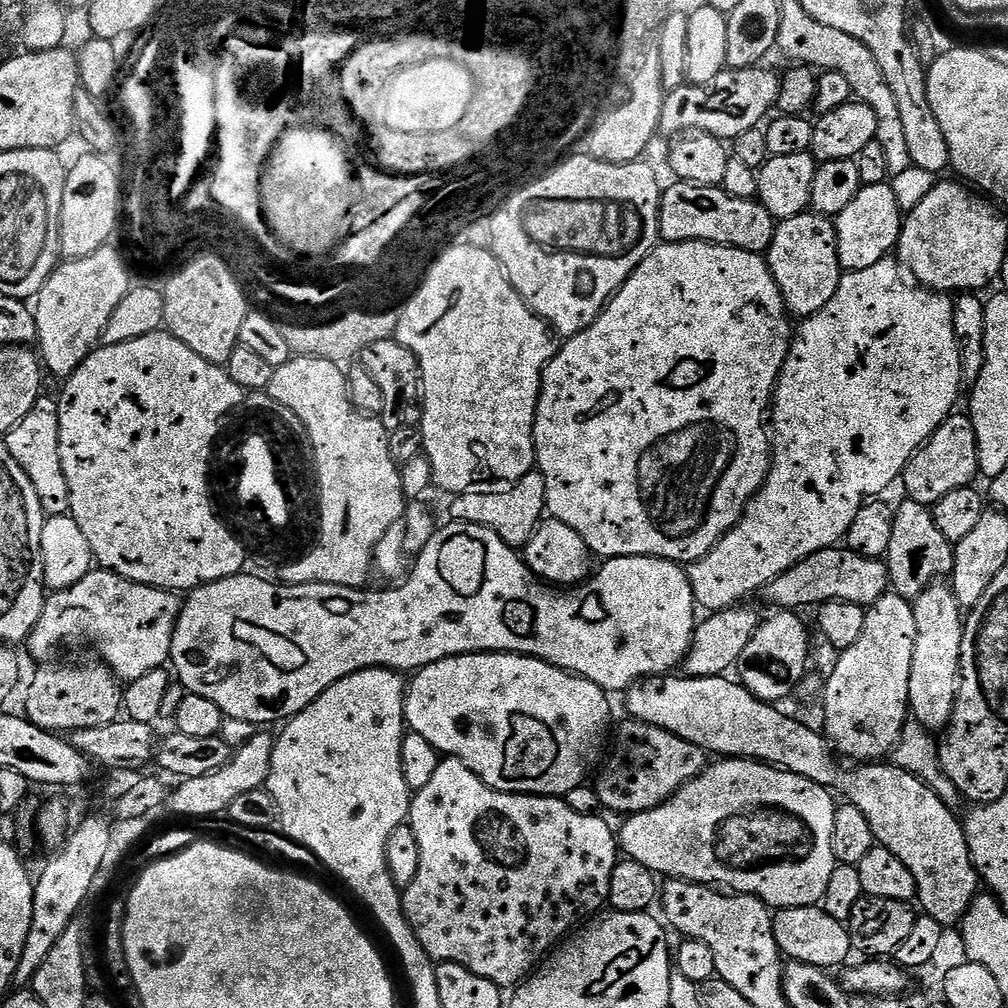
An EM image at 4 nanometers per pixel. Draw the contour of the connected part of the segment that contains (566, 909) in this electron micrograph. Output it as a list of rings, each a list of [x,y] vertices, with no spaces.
[[[444,758],[441,759],[438,770],[434,770],[429,784],[414,793],[410,823],[414,835],[418,837],[422,862],[418,862],[418,874],[414,874],[414,882],[403,889],[402,903],[414,934],[418,934],[418,942],[422,942],[426,954],[433,962],[461,964],[466,966],[466,970],[474,970],[474,974],[482,974],[482,978],[490,978],[490,982],[502,990],[508,990],[519,985],[581,923],[579,920],[583,916],[591,917],[601,911],[600,907],[605,907],[610,890],[610,874],[614,874],[614,866],[618,862],[617,833],[600,814],[587,816],[570,810],[567,799],[499,792],[486,786],[486,782],[482,782],[482,778],[478,778],[478,774],[471,772],[462,761]]]

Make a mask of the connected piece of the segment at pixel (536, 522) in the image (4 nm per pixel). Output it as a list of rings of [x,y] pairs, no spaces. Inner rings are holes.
[[[538,470],[527,472],[521,480],[498,480],[461,492],[452,504],[451,519],[465,524],[477,524],[494,530],[513,548],[520,550],[536,533],[546,516],[546,482]]]

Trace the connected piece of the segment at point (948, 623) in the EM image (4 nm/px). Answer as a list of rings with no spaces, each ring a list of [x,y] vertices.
[[[937,582],[918,597],[914,602],[914,622],[918,626],[918,638],[914,650],[914,666],[910,666],[908,707],[911,715],[919,718],[920,725],[936,730],[936,727],[941,727],[942,722],[951,720],[956,705],[964,637],[965,617],[960,603],[956,601],[956,595],[947,583]]]

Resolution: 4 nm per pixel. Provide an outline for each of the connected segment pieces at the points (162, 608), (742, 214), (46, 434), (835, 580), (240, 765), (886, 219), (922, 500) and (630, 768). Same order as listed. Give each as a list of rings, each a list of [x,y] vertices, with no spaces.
[[[93,570],[86,574],[74,586],[53,591],[45,599],[44,609],[26,641],[26,649],[36,662],[48,662],[53,659],[56,648],[67,644],[93,644],[103,663],[111,668],[116,679],[131,682],[150,674],[150,670],[164,668],[172,655],[172,635],[176,629],[176,619],[180,616],[182,600],[175,592],[162,588],[151,588],[133,580],[127,580],[107,570]]]
[[[672,182],[660,197],[660,235],[669,244],[687,240],[707,240],[709,244],[726,244],[747,252],[767,253],[776,234],[777,221],[760,205],[759,199],[734,198],[723,187]]]
[[[48,394],[41,395],[38,402],[34,402],[34,410],[14,426],[14,430],[6,433],[6,443],[14,462],[26,470],[26,478],[30,478],[30,486],[34,486],[34,494],[38,494],[38,502],[42,506],[45,517],[66,516],[71,513],[70,506],[70,486],[66,482],[66,474],[62,474],[62,458],[60,457],[60,443],[58,442],[58,414],[60,413],[59,403],[52,400]]]
[[[837,546],[822,550],[818,554],[810,554],[802,562],[790,566],[790,570],[778,574],[762,589],[762,597],[764,596],[766,603],[776,604],[772,606],[780,610],[801,610],[800,608],[808,608],[811,604],[813,606],[825,604],[828,600],[854,602],[867,610],[874,602],[881,600],[889,588],[888,566],[883,559],[866,558],[847,546]]]
[[[260,730],[254,738],[250,738],[250,742],[246,742],[246,746],[235,749],[230,758],[230,762],[226,762],[226,766],[222,766],[222,770],[214,770],[210,774],[202,774],[202,778],[190,778],[189,780],[177,783],[177,788],[169,795],[166,805],[167,811],[177,812],[180,816],[216,816],[227,813],[230,802],[234,802],[234,798],[242,798],[242,794],[250,794],[250,790],[258,790],[265,787],[268,783],[268,775],[270,774],[270,758],[272,757],[272,746],[274,743],[273,733],[271,731]]]
[[[891,183],[861,187],[854,202],[834,218],[834,223],[838,234],[838,262],[844,272],[866,270],[874,262],[889,259],[899,242],[902,225],[902,211]]]
[[[953,414],[910,458],[902,477],[903,495],[919,504],[931,506],[953,490],[975,485],[979,476],[978,438],[974,434],[972,418],[967,414]]]
[[[631,718],[625,721],[616,740],[616,749],[608,765],[599,769],[600,781],[595,781],[594,787],[605,809],[635,814],[664,804],[686,781],[704,771],[706,753],[686,742],[686,738],[678,738],[678,734],[670,734],[658,726]]]

